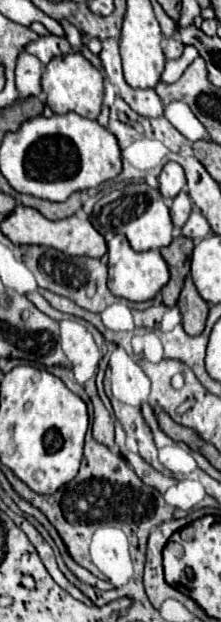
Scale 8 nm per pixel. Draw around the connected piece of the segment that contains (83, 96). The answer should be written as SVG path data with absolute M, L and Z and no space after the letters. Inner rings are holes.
M66 54L52 58L42 74L42 90L46 94L46 104L54 114L76 112L84 118L96 120L102 108L104 96L104 76L98 68L94 68L82 54Z

